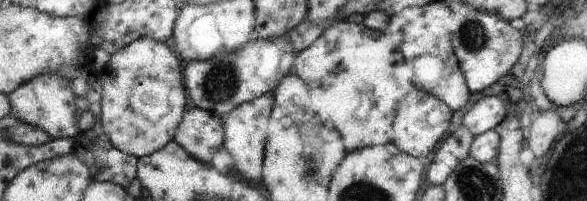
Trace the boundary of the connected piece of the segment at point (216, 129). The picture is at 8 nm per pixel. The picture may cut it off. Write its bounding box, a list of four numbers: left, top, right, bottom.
[175,106,225,162]

